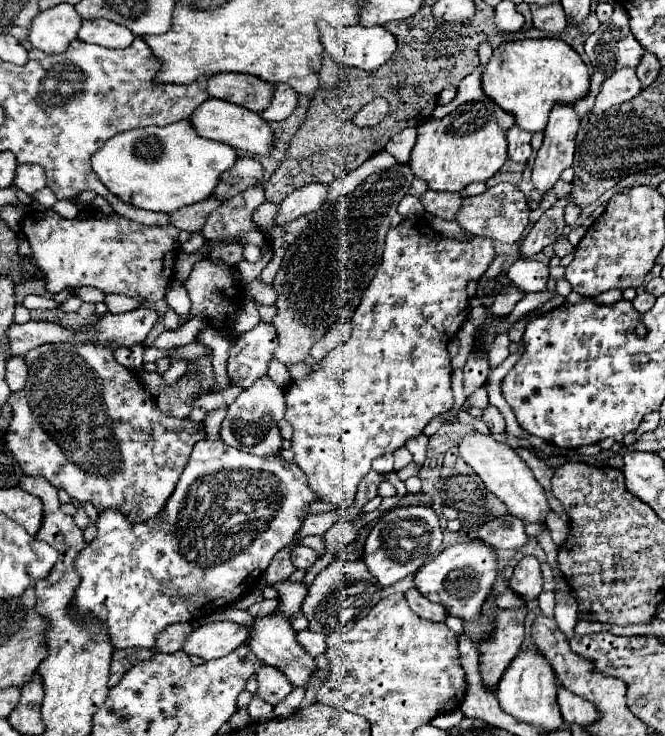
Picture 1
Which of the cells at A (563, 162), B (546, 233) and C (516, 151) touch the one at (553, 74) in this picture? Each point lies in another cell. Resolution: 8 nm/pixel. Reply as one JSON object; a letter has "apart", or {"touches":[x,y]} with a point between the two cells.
{"A":{"touches":[552,110]},"B":"apart","C":{"touches":[523,129]}}

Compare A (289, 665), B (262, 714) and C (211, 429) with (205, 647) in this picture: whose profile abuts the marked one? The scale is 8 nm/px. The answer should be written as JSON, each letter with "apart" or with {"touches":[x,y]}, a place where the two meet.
{"A":{"touches":[248,635]},"B":"apart","C":"apart"}

